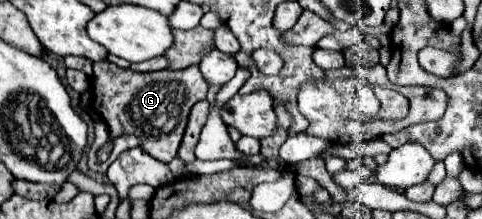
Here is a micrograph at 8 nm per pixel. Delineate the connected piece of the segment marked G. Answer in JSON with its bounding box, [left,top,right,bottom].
[91,60,207,164]

